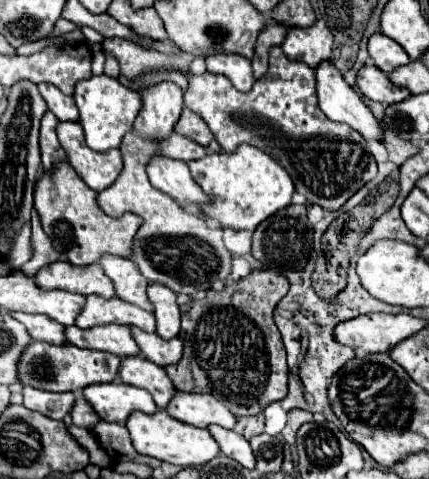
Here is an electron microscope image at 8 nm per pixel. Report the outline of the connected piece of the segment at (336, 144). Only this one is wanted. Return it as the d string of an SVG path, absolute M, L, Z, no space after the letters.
M108 38L102 42L102 48L118 58L122 76L128 80L164 68L182 70L188 74L184 104L202 116L222 150L234 152L242 142L264 150L286 168L294 180L296 192L304 194L310 204L320 204L324 210L338 210L378 172L376 160L370 154L366 140L358 136L358 132L354 132L348 124L330 122L318 108L316 72L308 64L288 60L280 46L270 50L272 72L268 72L266 78L256 80L250 92L238 92L230 80L226 80L226 76L216 76L210 72L200 76L192 74L190 62L194 56L186 52L160 54L138 44L130 44L124 38Z

